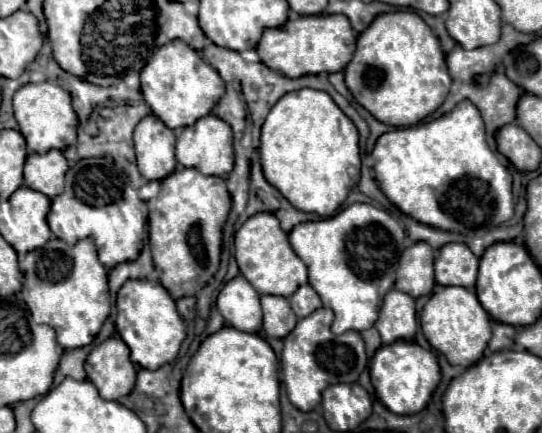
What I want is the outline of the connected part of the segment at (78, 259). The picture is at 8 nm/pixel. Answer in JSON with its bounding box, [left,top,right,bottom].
[19,238,111,350]

